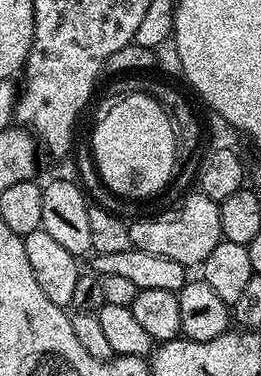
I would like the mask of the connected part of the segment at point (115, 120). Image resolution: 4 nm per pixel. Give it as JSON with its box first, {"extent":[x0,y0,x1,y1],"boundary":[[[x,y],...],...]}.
{"extent":[90,93,178,200],"boundary":[[[149,93],[126,94],[116,100],[93,128],[90,143],[102,181],[126,199],[139,200],[158,193],[171,180],[178,164],[169,111]]]}

